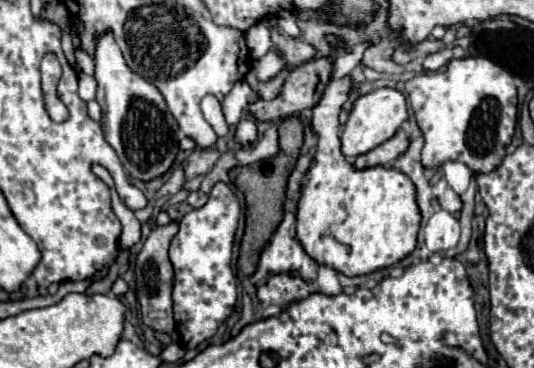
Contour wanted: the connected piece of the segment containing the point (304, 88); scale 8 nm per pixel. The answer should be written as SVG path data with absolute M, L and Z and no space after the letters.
M328 55L328 57L312 59L312 61L296 67L296 69L292 69L290 75L288 75L288 79L284 81L284 87L282 87L280 97L274 99L274 101L264 101L264 99L254 101L250 105L250 113L258 121L276 121L276 119L284 119L286 115L296 115L296 113L300 113L304 109L312 109L320 101L320 97L324 93L324 87L330 81L332 63L334 63L334 59L332 59L332 55Z

